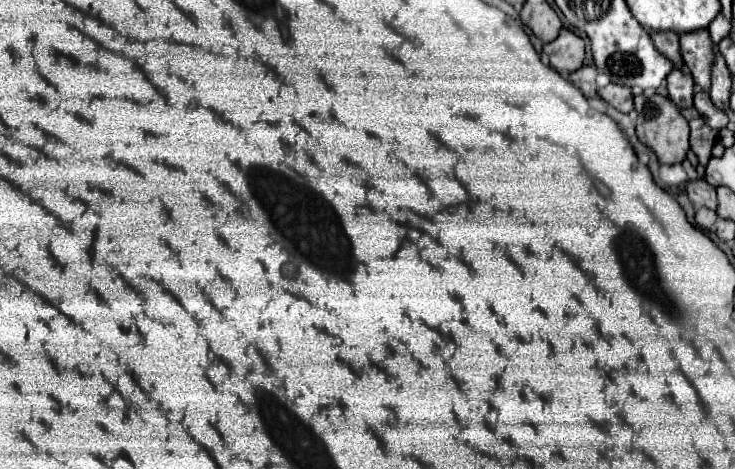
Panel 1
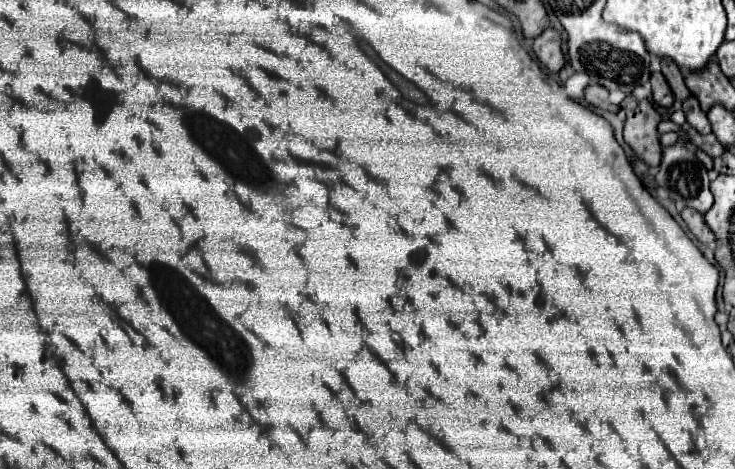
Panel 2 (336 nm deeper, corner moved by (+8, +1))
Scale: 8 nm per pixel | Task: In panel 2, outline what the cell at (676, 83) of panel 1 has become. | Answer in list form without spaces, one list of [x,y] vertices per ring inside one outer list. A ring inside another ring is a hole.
[[[654,72],[650,76],[650,84],[652,84],[652,98],[658,106],[672,106],[674,104],[674,96],[672,90],[668,86],[668,82],[664,80],[662,72]]]

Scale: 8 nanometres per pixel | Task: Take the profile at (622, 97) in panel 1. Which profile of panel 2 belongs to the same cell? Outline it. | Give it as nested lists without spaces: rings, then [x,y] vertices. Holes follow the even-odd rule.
[[[590,84],[590,86],[584,90],[584,94],[586,94],[586,102],[590,102],[590,104],[596,106],[596,108],[602,108],[602,110],[612,110],[612,108],[614,108],[614,106],[608,102],[608,90],[602,88],[602,86],[598,86],[598,84]]]

